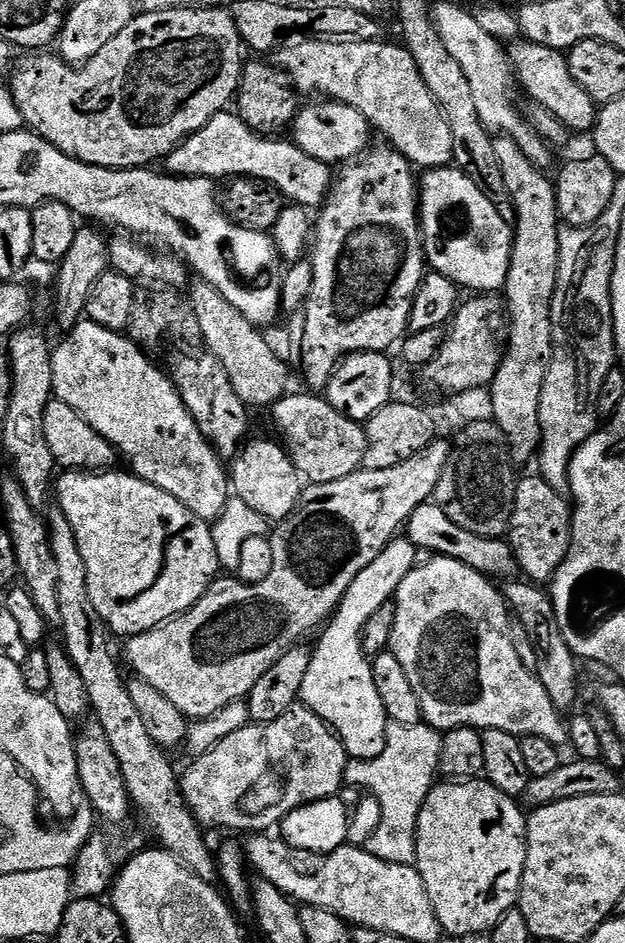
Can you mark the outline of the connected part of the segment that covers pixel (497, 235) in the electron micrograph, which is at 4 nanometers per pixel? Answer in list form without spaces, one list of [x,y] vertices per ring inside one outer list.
[[[449,166],[446,168],[434,168],[423,173],[422,179],[419,181],[418,187],[420,189],[420,226],[424,229],[424,244],[426,247],[426,260],[430,265],[431,271],[441,272],[444,276],[455,281],[461,288],[469,288],[469,293],[472,294],[496,294],[507,285],[508,275],[510,274],[512,262],[512,243],[514,241],[514,228],[511,223],[504,221],[504,216],[501,209],[493,202],[486,193],[484,193],[476,181],[472,179],[467,171],[459,172],[456,166]]]

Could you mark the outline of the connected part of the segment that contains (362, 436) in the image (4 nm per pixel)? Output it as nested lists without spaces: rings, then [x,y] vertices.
[[[304,392],[297,396],[286,395],[270,408],[296,467],[307,479],[309,476],[312,484],[334,482],[361,471],[365,467],[364,459],[368,449],[365,425],[359,420],[343,416],[323,395]]]

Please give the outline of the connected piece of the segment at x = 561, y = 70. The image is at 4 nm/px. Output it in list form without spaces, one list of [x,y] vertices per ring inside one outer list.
[[[516,42],[511,45],[510,59],[517,79],[539,107],[550,110],[573,133],[591,133],[596,127],[598,102],[576,81],[568,65],[567,55],[561,49],[531,42]]]

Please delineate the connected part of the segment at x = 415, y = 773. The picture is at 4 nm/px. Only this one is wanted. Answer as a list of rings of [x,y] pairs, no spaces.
[[[421,722],[414,726],[402,726],[401,724],[389,723],[388,745],[378,758],[373,760],[349,759],[348,769],[344,775],[349,785],[357,784],[360,788],[369,788],[376,795],[380,803],[380,825],[372,832],[372,837],[366,841],[366,847],[370,854],[374,854],[383,860],[389,860],[395,864],[416,863],[416,823],[418,814],[430,794],[433,784],[437,783],[440,770],[440,741],[441,733],[437,729],[428,727]]]

